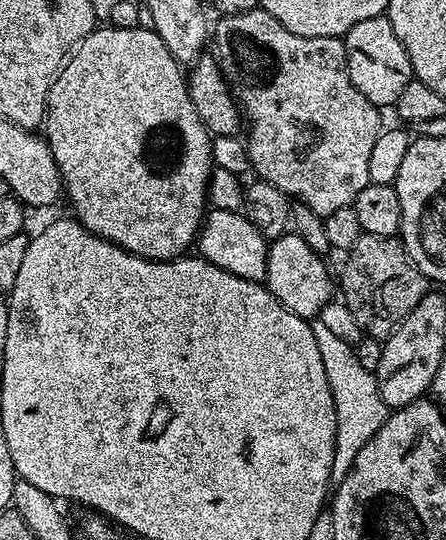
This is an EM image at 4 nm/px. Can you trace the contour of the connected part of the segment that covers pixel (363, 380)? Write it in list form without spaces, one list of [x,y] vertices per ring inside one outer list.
[[[318,318],[311,321],[312,333],[318,342],[318,354],[322,354],[322,366],[326,369],[326,382],[330,382],[330,394],[334,398],[336,411],[336,441],[334,442],[334,462],[332,463],[332,480],[339,482],[346,478],[358,450],[378,434],[382,422],[386,422],[390,409],[382,402],[378,390],[376,373],[362,367],[358,362],[355,347],[348,340],[337,338]]]

